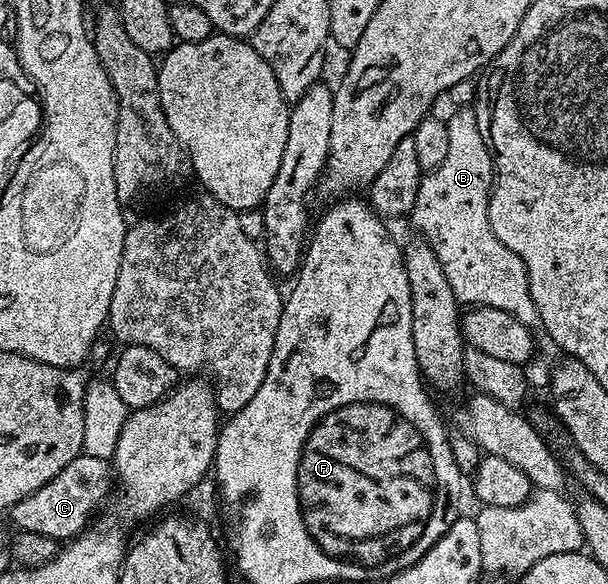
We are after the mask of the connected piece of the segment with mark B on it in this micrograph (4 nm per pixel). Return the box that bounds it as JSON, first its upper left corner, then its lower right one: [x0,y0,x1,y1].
[411,107,541,329]

